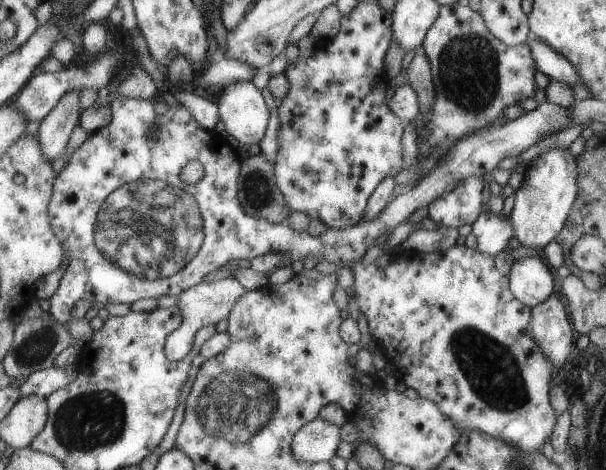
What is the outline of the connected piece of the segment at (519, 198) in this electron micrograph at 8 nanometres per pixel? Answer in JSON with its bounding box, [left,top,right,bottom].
[510,146,578,248]

